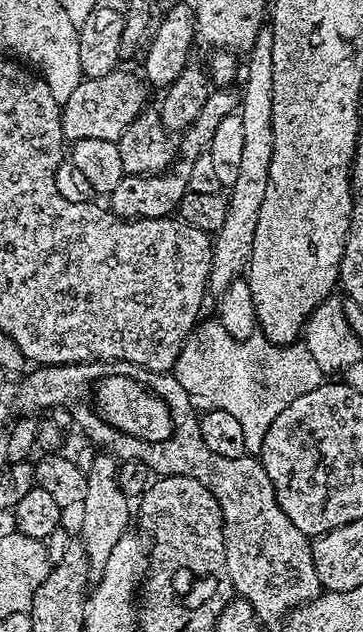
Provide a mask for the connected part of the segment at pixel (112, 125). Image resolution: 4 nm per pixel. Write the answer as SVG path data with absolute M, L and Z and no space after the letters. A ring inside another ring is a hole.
M124 68L111 70L106 76L84 78L78 88L74 88L70 100L62 103L60 124L65 139L72 144L84 138L119 142L122 132L126 132L128 125L146 108L144 101L148 98L149 87L137 78L127 74Z

